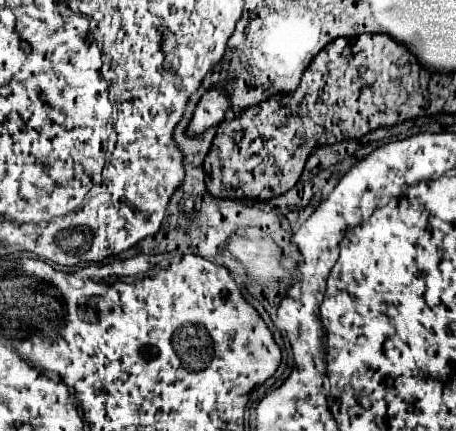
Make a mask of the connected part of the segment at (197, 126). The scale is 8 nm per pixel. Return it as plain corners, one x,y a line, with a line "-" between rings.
215,89
207,91
195,109
193,121
189,125
189,133
201,135
205,129
217,127
217,123
225,119
227,111
229,111
227,95
223,95
223,91
215,91

